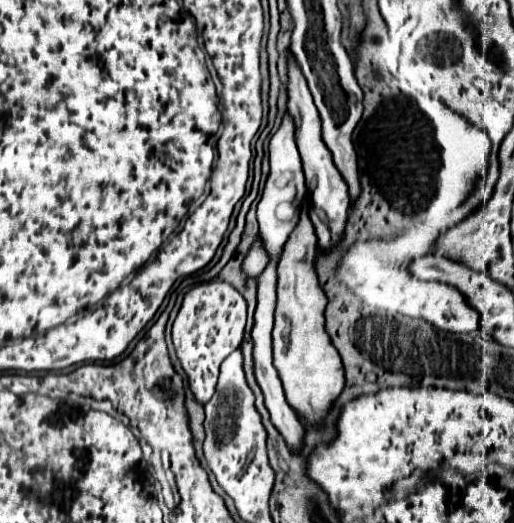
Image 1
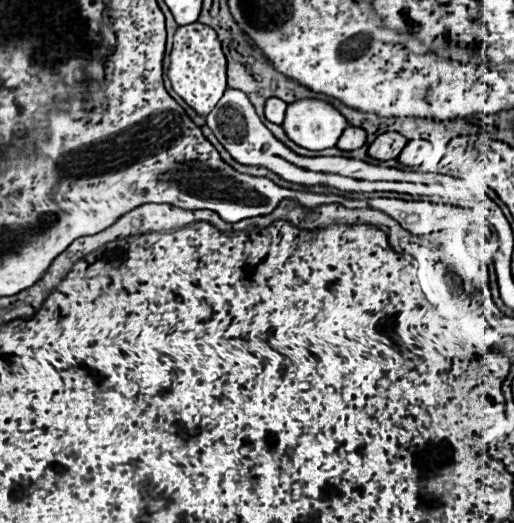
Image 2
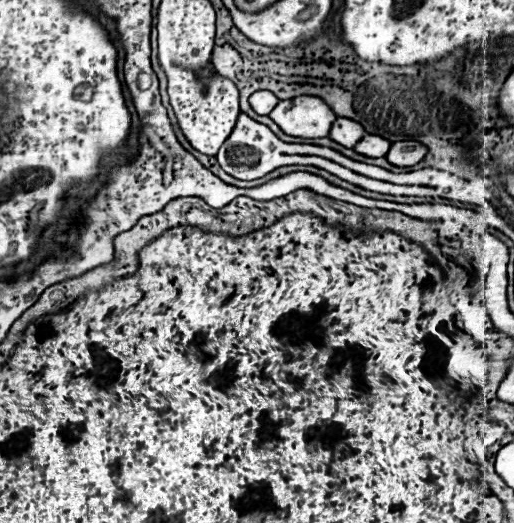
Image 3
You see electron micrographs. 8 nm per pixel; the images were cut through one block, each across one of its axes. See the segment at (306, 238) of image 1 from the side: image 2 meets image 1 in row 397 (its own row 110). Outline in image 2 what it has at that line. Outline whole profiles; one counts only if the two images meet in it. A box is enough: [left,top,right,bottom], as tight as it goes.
[282,98,346,150]

